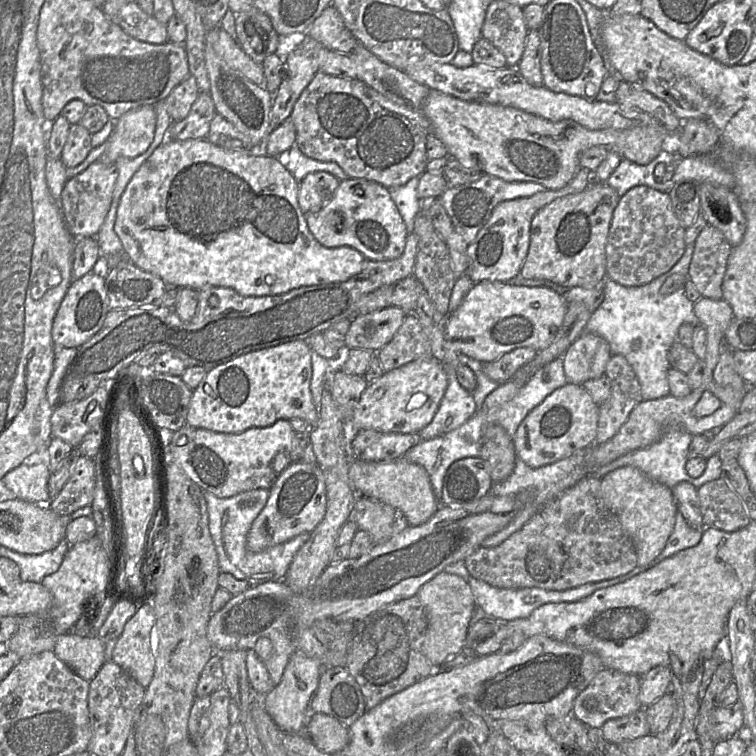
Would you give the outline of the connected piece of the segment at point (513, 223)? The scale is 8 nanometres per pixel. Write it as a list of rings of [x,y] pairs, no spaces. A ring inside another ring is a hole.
[[[580,167],[572,180],[561,189],[546,189],[529,197],[520,197],[500,202],[490,218],[479,230],[474,241],[468,245],[469,266],[464,275],[474,283],[481,281],[508,282],[520,273],[527,256],[530,242],[530,228],[533,216],[553,200],[579,193],[586,188],[590,171]]]

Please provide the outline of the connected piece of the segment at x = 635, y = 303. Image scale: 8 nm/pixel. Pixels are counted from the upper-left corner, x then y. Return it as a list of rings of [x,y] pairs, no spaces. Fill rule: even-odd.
[[[687,244],[677,263],[666,273],[641,286],[624,286],[609,277],[602,282],[604,297],[592,313],[584,331],[603,337],[612,354],[623,355],[633,368],[640,386],[643,400],[653,400],[670,394],[668,352],[678,340],[678,329],[683,323],[696,326],[699,323],[694,314],[694,303],[685,294],[685,286],[669,295],[661,294],[663,282],[673,274],[688,275],[694,251],[694,244]]]

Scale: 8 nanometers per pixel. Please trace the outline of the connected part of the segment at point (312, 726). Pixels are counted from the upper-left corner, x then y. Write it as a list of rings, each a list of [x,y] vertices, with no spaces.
[[[310,713],[304,734],[320,751],[328,754],[343,751],[350,740],[349,727],[324,713]]]

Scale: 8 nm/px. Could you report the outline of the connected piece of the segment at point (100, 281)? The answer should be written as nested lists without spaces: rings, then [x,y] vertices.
[[[91,271],[78,279],[72,279],[53,319],[51,336],[54,344],[78,348],[99,331],[109,310],[105,278]]]

